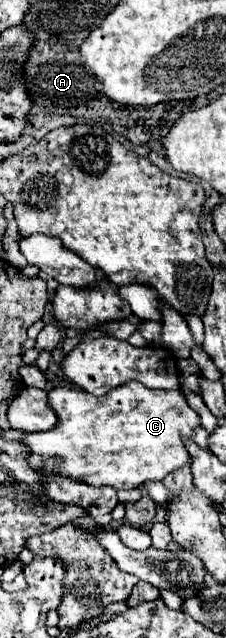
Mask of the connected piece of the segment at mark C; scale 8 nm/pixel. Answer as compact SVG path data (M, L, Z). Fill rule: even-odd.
M127 382L127 386L119 386L119 390L111 390L111 394L105 394L103 398L95 398L79 388L53 388L49 390L49 406L55 410L59 426L47 432L27 434L23 442L33 452L29 464L37 470L45 458L61 456L63 464L59 466L57 474L89 482L93 486L109 484L115 490L131 490L179 470L181 463L187 463L190 459L183 438L189 440L195 428L201 426L199 414L187 404L187 398L181 390L151 390L147 386L139 386L139 382Z

